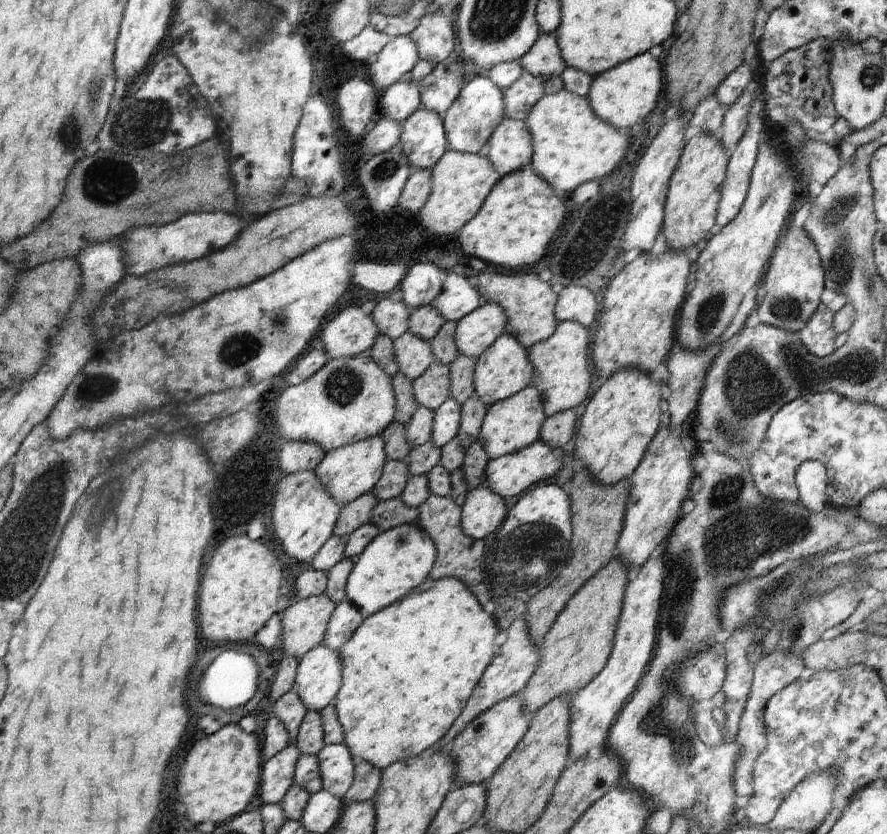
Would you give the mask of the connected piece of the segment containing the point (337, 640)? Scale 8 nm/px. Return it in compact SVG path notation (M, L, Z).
M347 598L344 599L333 610L322 645L339 651L364 619L364 615Z

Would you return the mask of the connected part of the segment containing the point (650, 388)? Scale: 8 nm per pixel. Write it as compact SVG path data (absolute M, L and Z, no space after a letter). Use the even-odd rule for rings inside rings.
M622 369L611 374L600 389L592 396L580 417L580 427L576 432L574 458L584 462L585 470L602 485L614 485L628 479L640 464L651 440L665 418L665 404L660 397L663 383L652 381L651 375L639 369Z

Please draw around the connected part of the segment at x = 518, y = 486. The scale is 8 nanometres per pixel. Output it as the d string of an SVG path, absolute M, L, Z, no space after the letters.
M538 439L529 444L526 448L518 452L502 455L488 461L485 470L486 486L503 499L510 499L512 496L518 496L532 484L553 476L562 468L562 448L554 449L544 441Z

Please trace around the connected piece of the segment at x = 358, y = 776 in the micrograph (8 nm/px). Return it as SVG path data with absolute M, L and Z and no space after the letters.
M356 761L355 778L343 796L345 804L370 802L381 783L381 770L366 761Z

